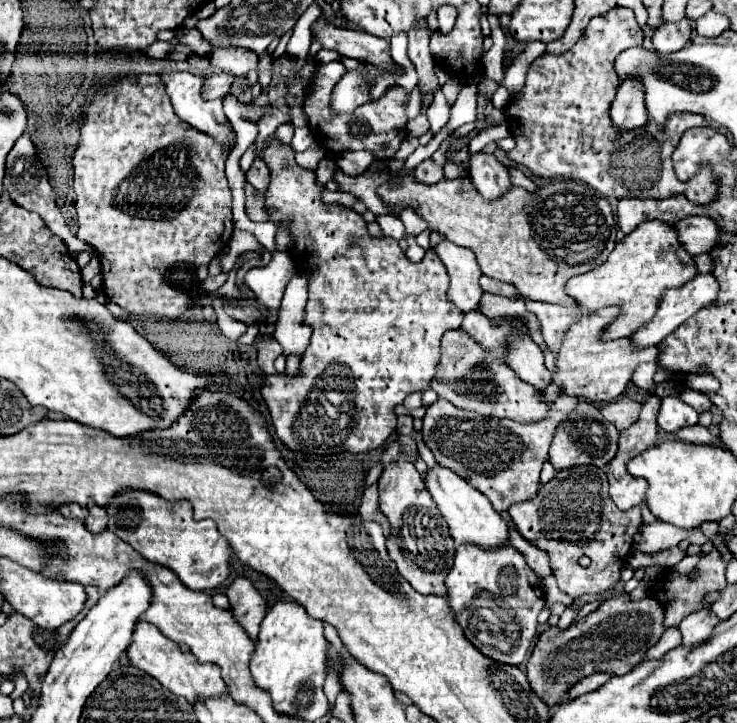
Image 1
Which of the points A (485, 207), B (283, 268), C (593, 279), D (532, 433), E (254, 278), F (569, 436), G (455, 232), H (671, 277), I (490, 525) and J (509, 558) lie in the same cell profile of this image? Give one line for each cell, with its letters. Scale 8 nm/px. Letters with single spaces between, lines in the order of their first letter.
A G
B E
C H
D
F
I
J

